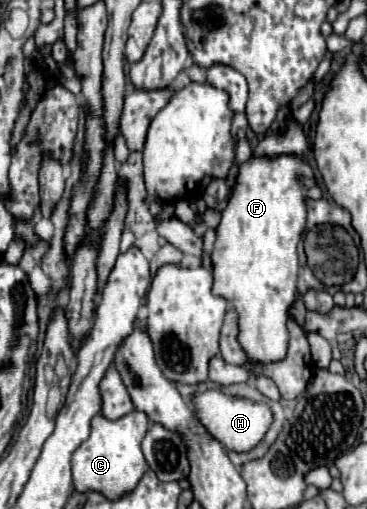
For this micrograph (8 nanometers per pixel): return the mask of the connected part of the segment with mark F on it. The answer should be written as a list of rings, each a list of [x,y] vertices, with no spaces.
[[[280,155],[274,159],[252,157],[238,171],[238,181],[232,197],[222,211],[220,225],[216,227],[216,243],[212,251],[214,287],[212,293],[230,301],[238,313],[238,339],[240,347],[252,363],[276,363],[288,351],[288,319],[290,307],[296,299],[298,281],[298,253],[296,245],[306,225],[306,189],[298,183],[298,175],[312,177],[312,167],[296,155]]]

